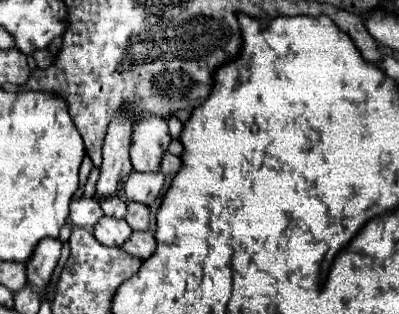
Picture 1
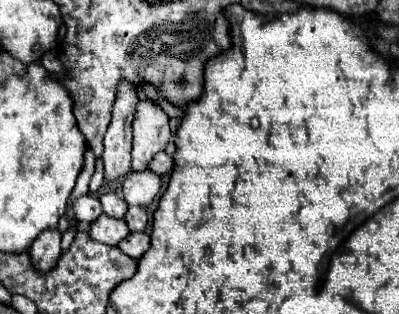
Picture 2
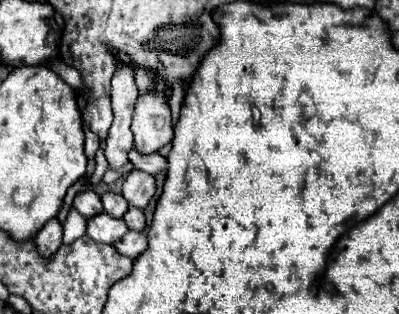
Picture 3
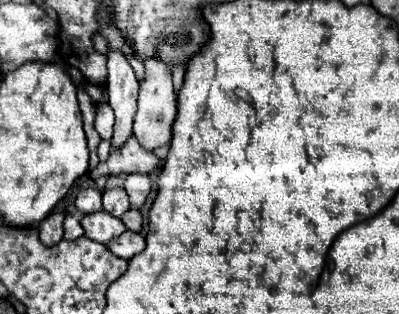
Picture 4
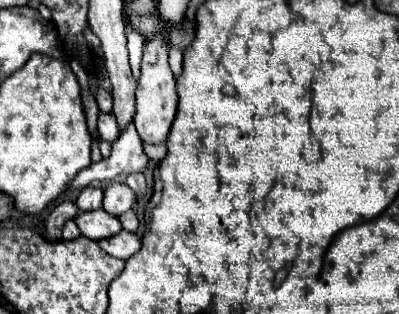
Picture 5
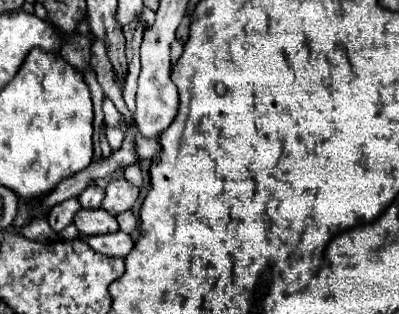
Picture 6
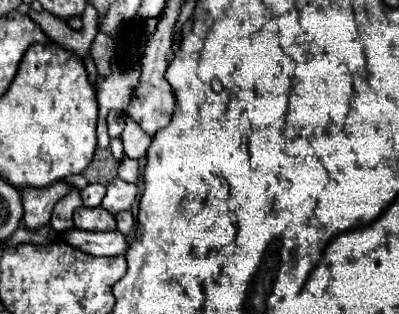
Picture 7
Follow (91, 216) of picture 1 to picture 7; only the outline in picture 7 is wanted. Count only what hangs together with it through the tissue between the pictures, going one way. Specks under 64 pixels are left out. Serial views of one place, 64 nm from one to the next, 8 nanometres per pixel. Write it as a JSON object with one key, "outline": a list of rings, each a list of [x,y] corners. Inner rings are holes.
{"outline":[[[88,184],[86,188],[80,190],[80,194],[82,194],[84,206],[94,208],[94,206],[100,206],[100,202],[102,202],[102,198],[106,194],[106,186],[102,186],[102,184]]]}

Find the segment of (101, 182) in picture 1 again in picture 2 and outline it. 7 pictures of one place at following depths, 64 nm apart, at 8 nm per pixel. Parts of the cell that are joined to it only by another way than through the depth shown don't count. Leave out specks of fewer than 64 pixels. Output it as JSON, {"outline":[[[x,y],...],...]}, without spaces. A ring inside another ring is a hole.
{"outline":[[[122,82],[118,86],[112,120],[104,136],[104,186],[132,172],[130,148],[132,148],[132,120],[138,104],[138,94],[132,84]]]}

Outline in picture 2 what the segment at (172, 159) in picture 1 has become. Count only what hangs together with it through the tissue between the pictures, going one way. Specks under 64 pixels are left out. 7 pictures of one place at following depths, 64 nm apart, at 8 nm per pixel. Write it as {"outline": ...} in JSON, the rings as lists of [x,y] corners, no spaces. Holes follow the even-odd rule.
{"outline":[[[160,152],[158,156],[156,156],[156,160],[152,162],[152,172],[156,172],[156,174],[166,174],[166,172],[172,172],[172,168],[174,168],[174,160],[172,160],[172,156],[168,156],[166,152]]]}

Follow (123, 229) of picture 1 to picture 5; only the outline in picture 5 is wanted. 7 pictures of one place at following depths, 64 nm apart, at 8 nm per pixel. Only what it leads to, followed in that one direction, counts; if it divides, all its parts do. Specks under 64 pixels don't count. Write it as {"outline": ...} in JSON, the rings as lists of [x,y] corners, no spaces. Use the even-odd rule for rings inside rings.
{"outline":[[[92,210],[92,212],[80,212],[74,222],[78,224],[80,232],[90,240],[104,240],[110,236],[116,236],[122,230],[122,224],[116,216],[104,212],[104,210]]]}

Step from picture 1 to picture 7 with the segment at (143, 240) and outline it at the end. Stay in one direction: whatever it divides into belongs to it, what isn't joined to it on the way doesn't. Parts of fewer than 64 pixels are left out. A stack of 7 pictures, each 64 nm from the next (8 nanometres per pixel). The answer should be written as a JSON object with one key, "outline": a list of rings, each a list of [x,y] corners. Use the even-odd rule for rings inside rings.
{"outline":[[[72,228],[66,232],[66,242],[82,248],[88,254],[94,256],[120,256],[126,254],[128,242],[126,236],[118,230],[114,232],[84,232],[78,228]]]}

